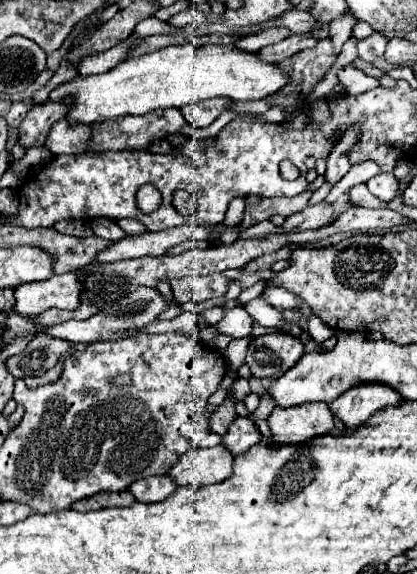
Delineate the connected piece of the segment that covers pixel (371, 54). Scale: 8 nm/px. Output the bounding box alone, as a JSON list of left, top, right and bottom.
[358,32,386,62]

